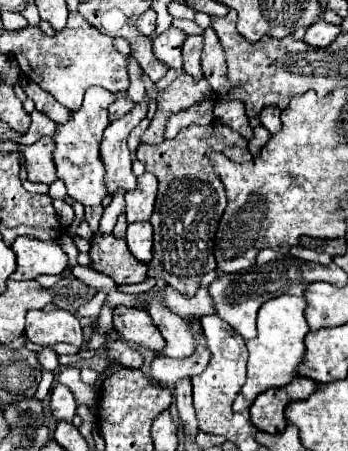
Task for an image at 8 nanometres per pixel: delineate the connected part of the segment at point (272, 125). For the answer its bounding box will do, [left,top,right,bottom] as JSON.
[259,107,281,135]

